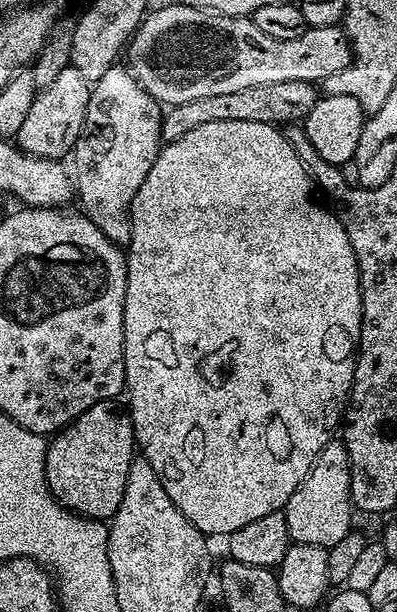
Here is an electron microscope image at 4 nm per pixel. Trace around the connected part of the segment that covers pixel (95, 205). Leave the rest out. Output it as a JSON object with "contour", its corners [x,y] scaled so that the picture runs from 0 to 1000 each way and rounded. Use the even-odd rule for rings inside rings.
{"contour":[[[295,103],[234,137],[209,214],[181,245],[186,309],[204,346],[305,404],[327,391],[335,322],[408,239],[411,183],[408,172],[358,144],[320,108]]]}

